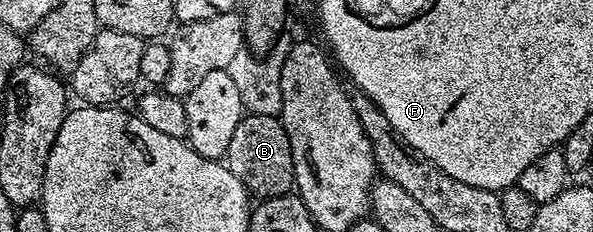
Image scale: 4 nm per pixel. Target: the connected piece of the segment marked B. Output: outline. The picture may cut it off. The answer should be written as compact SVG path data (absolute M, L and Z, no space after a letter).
M244 113L243 119L239 121L233 137L229 140L225 164L233 172L233 176L241 180L248 195L255 197L256 194L256 199L259 200L292 193L295 185L293 152L289 148L289 136L282 121L275 116Z

